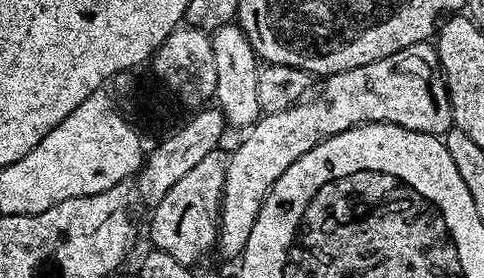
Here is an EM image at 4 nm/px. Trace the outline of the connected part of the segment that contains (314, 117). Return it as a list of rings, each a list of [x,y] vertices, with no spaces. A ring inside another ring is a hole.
[[[421,42],[420,44],[412,44],[408,48],[404,48],[400,52],[396,52],[392,56],[384,56],[384,60],[372,60],[372,64],[364,64],[360,68],[348,68],[348,72],[340,72],[339,74],[325,75],[322,86],[322,94],[318,94],[315,98],[306,96],[301,101],[295,102],[287,107],[284,111],[272,112],[271,114],[263,113],[253,126],[245,131],[246,139],[235,148],[229,155],[226,168],[226,182],[223,185],[221,214],[218,215],[218,236],[216,248],[218,252],[226,258],[239,259],[246,250],[248,236],[252,236],[252,224],[256,224],[260,208],[264,204],[264,200],[268,196],[268,192],[272,188],[272,184],[276,184],[276,180],[280,180],[280,176],[284,176],[284,172],[288,168],[292,168],[292,164],[296,164],[296,160],[300,160],[300,156],[304,156],[304,152],[308,152],[312,148],[316,148],[316,144],[320,144],[325,138],[330,138],[334,134],[339,134],[345,130],[351,130],[353,126],[360,126],[363,122],[395,122],[397,126],[403,126],[409,130],[416,132],[424,132],[435,136],[445,136],[454,126],[454,117],[452,116],[452,104],[450,103],[450,93],[446,87],[446,78],[442,75],[442,65],[438,59],[437,45],[430,42]]]

